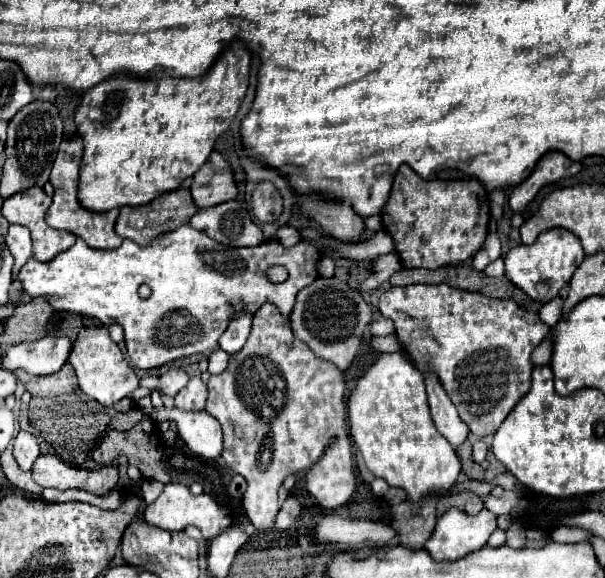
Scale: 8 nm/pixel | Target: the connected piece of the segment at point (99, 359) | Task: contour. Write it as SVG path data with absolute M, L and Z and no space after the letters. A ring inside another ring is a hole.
M105 327L81 329L77 333L77 341L71 351L69 363L73 365L73 369L77 373L77 381L79 381L79 387L83 389L83 393L87 393L89 397L93 397L95 401L99 401L105 407L121 401L123 397L129 397L129 393L139 387L139 377L135 375L133 367L123 357L117 343L109 337L109 331Z

